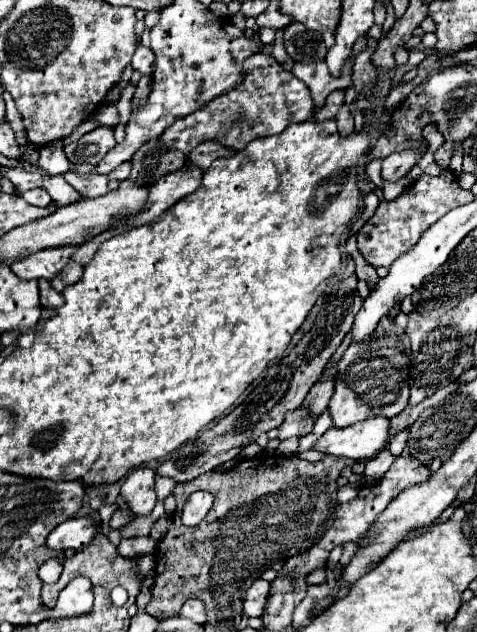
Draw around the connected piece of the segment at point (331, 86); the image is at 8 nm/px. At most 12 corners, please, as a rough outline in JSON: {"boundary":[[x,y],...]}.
{"boundary":[[324,60],[294,62],[292,74],[310,88],[316,108],[332,90],[352,84],[352,64],[340,76]]}

